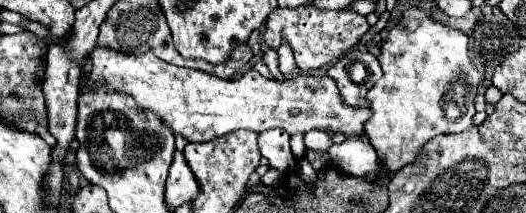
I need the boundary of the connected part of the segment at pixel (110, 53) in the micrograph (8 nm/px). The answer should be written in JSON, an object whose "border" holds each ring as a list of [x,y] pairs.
{"border":[[[96,46],[88,60],[92,64],[92,88],[106,84],[108,90],[130,94],[142,110],[158,114],[174,134],[184,136],[188,142],[210,142],[240,128],[252,132],[282,128],[290,136],[322,130],[330,134],[340,132],[346,138],[366,138],[362,126],[370,120],[370,108],[346,106],[330,76],[298,74],[280,82],[248,70],[238,80],[222,80],[202,70],[168,64],[152,52],[134,56],[108,46]]]}

